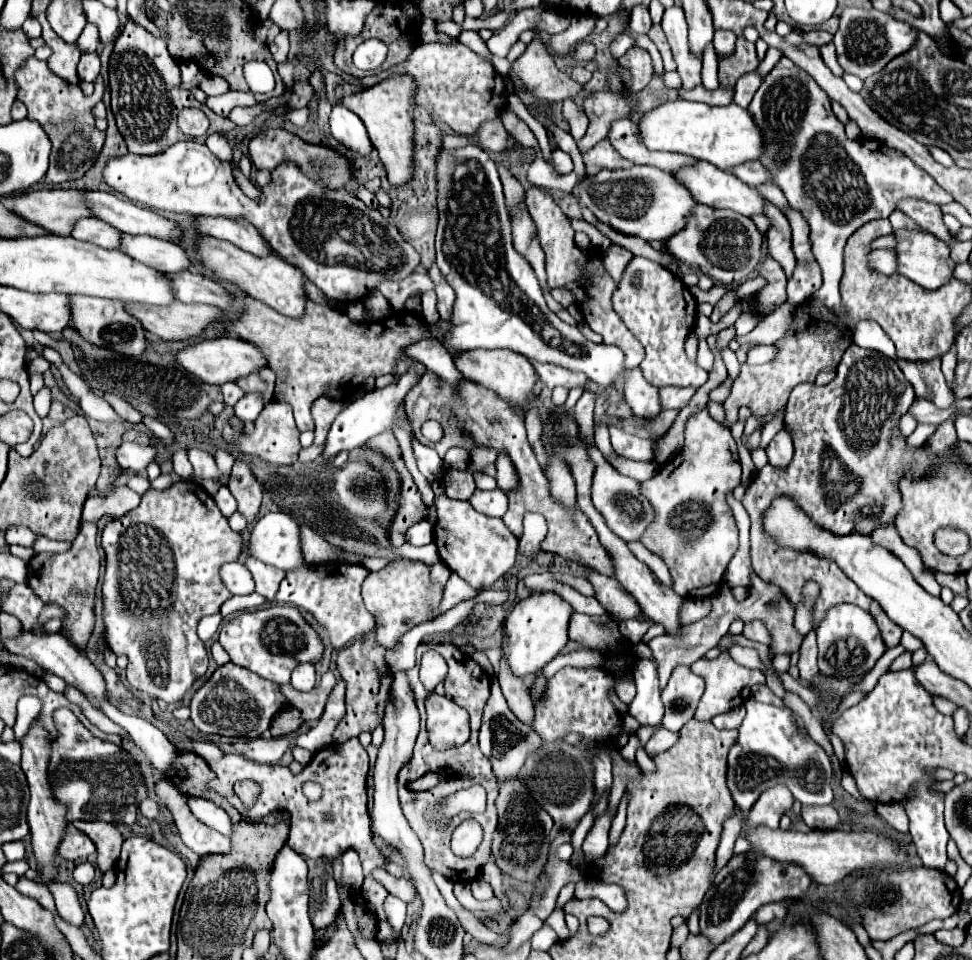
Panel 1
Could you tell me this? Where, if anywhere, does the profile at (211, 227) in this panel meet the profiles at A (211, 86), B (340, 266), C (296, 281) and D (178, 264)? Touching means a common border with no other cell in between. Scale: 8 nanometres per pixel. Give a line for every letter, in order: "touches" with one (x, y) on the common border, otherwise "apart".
A: apart
B: touches (247, 222)
C: touches (238, 246)
D: apart

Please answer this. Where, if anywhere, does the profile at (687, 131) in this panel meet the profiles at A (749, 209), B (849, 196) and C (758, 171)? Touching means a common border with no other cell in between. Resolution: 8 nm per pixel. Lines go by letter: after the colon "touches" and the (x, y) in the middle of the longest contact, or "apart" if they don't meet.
A: touches (713, 164)
B: touches (761, 131)
C: touches (744, 163)

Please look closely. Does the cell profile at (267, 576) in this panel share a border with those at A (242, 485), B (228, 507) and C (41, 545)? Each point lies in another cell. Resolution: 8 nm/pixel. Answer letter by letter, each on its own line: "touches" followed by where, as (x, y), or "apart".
A: apart
B: apart
C: apart

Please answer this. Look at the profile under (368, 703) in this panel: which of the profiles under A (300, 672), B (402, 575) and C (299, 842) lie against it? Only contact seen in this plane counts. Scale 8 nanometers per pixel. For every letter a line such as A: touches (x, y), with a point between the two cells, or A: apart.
A: apart
B: touches (378, 642)
C: touches (344, 741)

